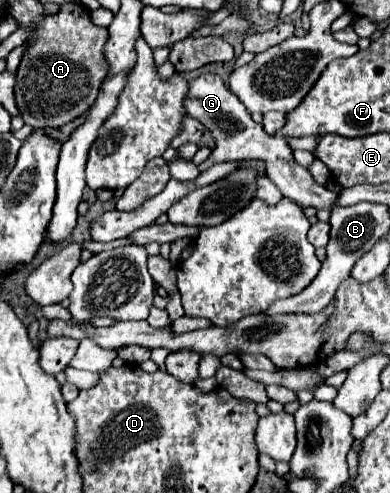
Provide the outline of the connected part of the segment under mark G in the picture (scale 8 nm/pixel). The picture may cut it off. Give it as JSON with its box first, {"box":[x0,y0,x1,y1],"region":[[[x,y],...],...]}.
{"box":[183,73,337,211],"region":[[[203,73],[197,79],[189,81],[189,91],[187,91],[187,97],[183,99],[183,107],[185,107],[185,113],[197,119],[215,139],[215,149],[199,167],[211,167],[219,161],[231,161],[231,159],[263,159],[263,161],[269,161],[269,179],[279,187],[279,191],[285,197],[297,201],[301,207],[315,207],[315,209],[327,209],[327,211],[333,211],[337,207],[337,193],[315,183],[311,173],[305,167],[295,163],[293,151],[287,145],[287,141],[281,135],[275,135],[275,137],[267,135],[263,125],[251,119],[247,109],[225,87],[219,75]]]}

